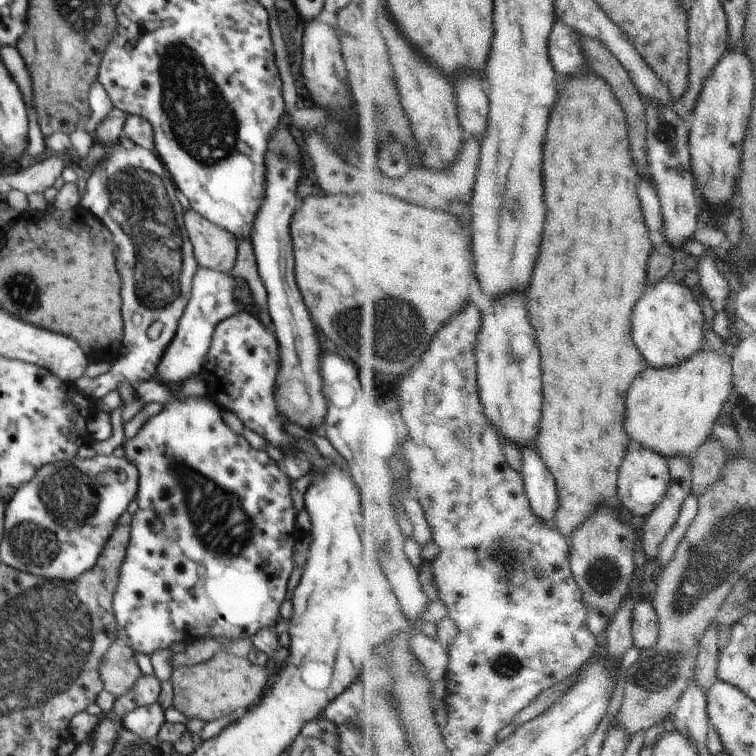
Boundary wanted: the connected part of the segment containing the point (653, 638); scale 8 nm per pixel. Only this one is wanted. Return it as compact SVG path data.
M643 598L638 604L634 612L634 634L635 645L641 651L652 648L660 642L661 618L654 601L650 602Z

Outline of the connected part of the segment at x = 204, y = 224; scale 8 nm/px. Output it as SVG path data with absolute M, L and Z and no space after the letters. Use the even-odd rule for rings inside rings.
M192 208L185 212L185 228L200 267L221 273L228 273L234 268L238 256L235 236Z

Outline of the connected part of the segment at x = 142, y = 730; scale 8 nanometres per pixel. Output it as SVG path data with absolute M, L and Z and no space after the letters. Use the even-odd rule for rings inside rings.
M158 702L137 708L125 714L122 719L123 727L138 734L142 740L154 738L162 728L164 721L166 721L165 711Z

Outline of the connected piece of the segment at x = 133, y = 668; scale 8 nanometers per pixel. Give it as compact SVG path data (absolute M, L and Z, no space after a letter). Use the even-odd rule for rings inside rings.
M120 640L105 652L100 662L98 674L102 680L103 690L113 694L115 698L132 690L141 672L134 659L135 651Z

